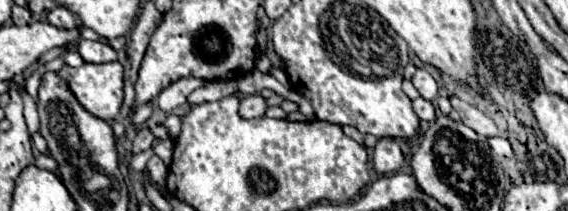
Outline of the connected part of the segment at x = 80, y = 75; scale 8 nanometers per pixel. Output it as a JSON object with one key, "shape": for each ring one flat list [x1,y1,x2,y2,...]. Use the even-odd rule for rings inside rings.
{"shape":[[107,62,107,64,83,64,81,68,63,66,57,72,59,78,65,80,69,92,77,98,77,102,93,116,111,122,119,114,119,108,123,104,123,66,119,62]]}

